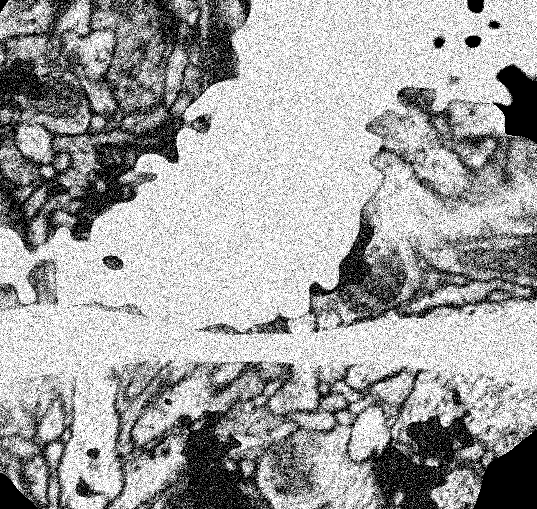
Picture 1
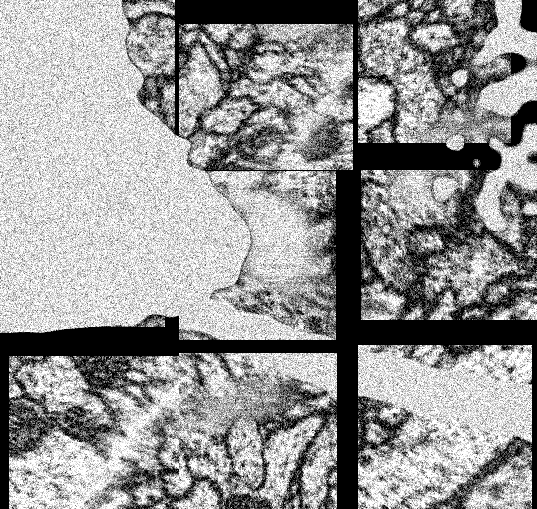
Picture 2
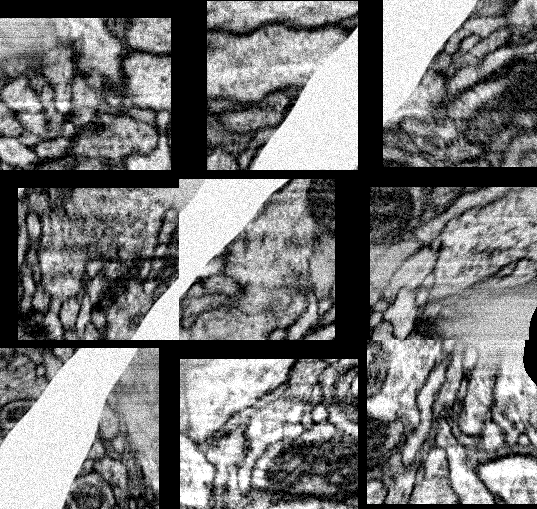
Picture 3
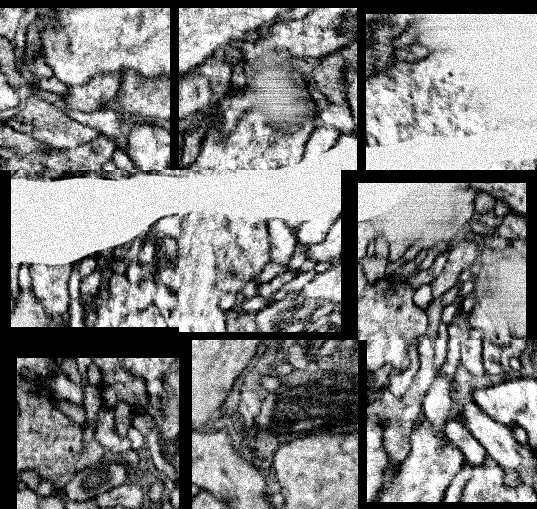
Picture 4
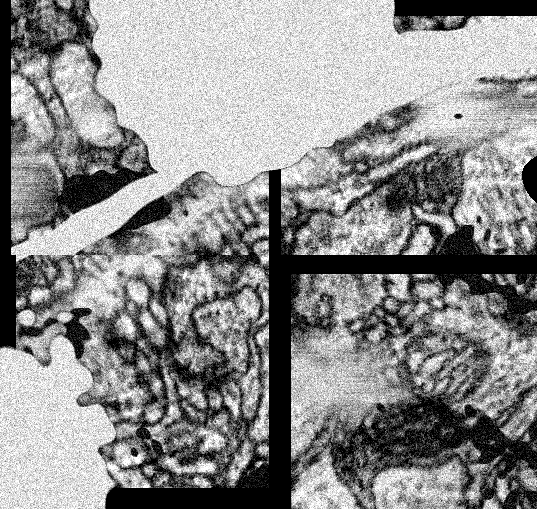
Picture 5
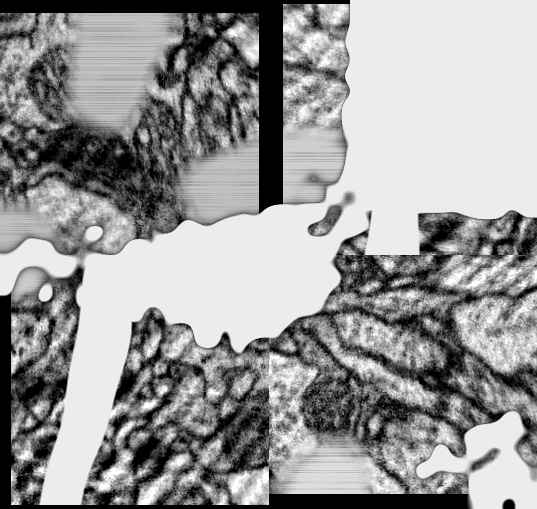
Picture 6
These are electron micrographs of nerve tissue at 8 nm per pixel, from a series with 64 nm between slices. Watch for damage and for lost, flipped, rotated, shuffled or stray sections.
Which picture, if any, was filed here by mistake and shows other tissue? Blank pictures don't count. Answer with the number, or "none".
2

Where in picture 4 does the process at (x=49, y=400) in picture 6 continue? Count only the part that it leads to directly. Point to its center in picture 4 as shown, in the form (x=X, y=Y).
(x=123, y=412)

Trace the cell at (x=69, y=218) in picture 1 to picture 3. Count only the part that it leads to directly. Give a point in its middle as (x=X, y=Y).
(x=69, y=312)

